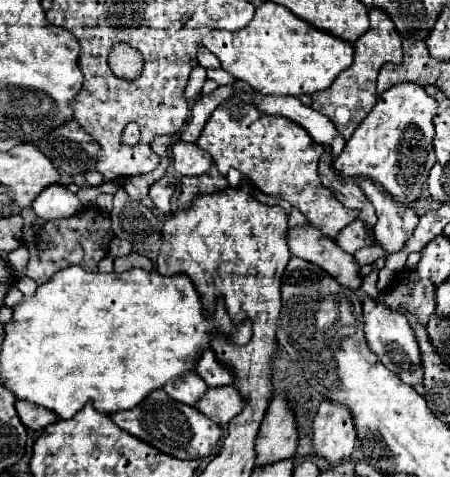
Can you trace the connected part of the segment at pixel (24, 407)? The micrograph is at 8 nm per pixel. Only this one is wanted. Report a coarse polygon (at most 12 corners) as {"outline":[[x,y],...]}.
{"outline":[[16,402],[18,416],[28,430],[46,428],[58,416],[30,402]]}

